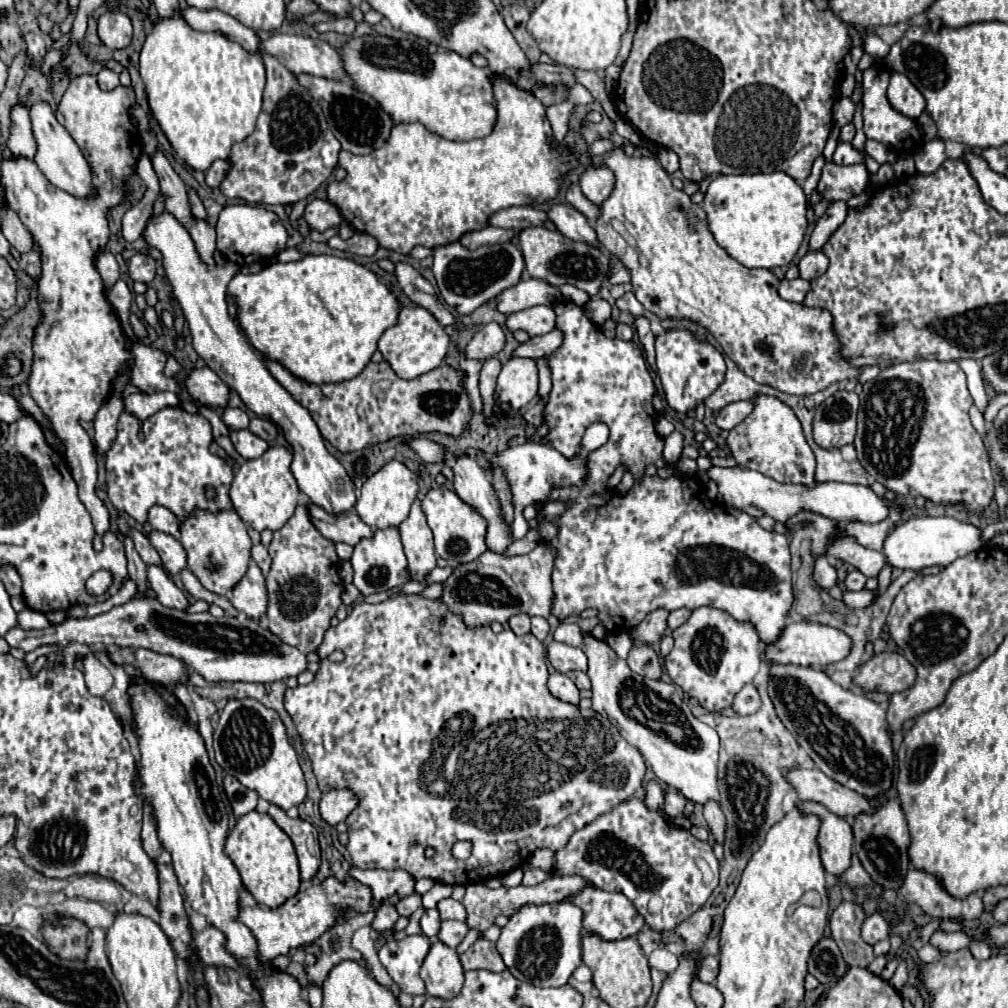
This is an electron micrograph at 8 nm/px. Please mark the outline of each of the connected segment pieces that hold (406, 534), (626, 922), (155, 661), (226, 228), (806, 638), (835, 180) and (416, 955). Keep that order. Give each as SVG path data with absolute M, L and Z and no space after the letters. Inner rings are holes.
M422 499L412 503L412 511L406 521L400 523L400 535L404 553L408 557L408 569L414 581L422 581L430 569L436 567L432 531L428 527L426 515L422 511Z
M586 885L580 893L570 895L564 901L570 901L570 903L578 905L584 913L584 919L582 919L584 931L592 933L592 935L598 935L604 941L622 941L626 937L636 935L644 927L644 919L640 917L640 913L636 913L634 905L622 893L608 893L608 891L596 889L592 885Z
M120 647L116 651L106 651L108 659L114 665L132 665L136 667L146 679L158 683L184 683L186 681L186 665L172 655L160 655L148 649L136 647Z
M230 205L224 207L220 213L220 219L216 223L216 247L218 251L228 257L230 253L240 253L240 255L256 255L256 257L272 257L284 251L286 247L286 229L280 223L278 215L256 205Z
M800 621L800 623L786 623L786 627L782 629L782 633L778 635L778 639L774 643L768 643L764 647L764 659L776 665L804 665L804 667L822 667L826 663L836 663L842 661L848 653L850 653L852 641L846 633L842 633L840 629L832 629L826 625L818 625L818 623L808 623L808 621Z
M828 161L822 169L820 181L818 181L818 195L826 201L848 201L852 195L858 195L868 185L868 169L866 165L836 165Z
M410 935L402 941L388 941L380 951L380 963L386 967L390 977L398 983L404 993L424 995L424 983L418 975L432 941L424 935Z

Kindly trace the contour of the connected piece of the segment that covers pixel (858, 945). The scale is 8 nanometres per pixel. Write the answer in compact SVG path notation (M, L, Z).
M842 901L830 915L832 939L838 943L848 965L868 967L874 959L874 951L860 937L860 927L864 921L864 911L852 901Z

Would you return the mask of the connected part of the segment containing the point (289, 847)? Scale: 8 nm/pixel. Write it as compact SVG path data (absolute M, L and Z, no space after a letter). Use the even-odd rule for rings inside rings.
M250 811L242 815L226 839L226 855L238 869L244 887L254 895L254 899L272 909L280 907L284 901L294 897L300 887L300 869L290 837L274 823L268 813Z

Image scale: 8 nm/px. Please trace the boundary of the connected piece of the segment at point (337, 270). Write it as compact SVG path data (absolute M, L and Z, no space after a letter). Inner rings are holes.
M308 255L302 261L272 263L258 273L238 273L228 283L228 295L238 305L236 321L248 343L266 359L284 365L292 375L312 385L342 383L356 377L376 351L380 335L396 323L400 311L396 297L370 269L332 255Z

